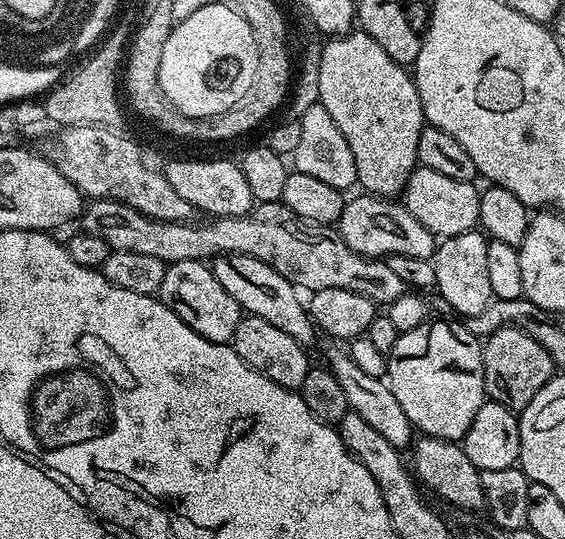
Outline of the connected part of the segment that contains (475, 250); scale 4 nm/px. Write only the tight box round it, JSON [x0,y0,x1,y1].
[431,230,494,318]

